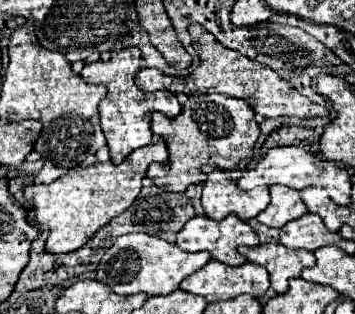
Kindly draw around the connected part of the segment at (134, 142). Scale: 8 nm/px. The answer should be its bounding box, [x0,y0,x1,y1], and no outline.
[80,46,182,164]

